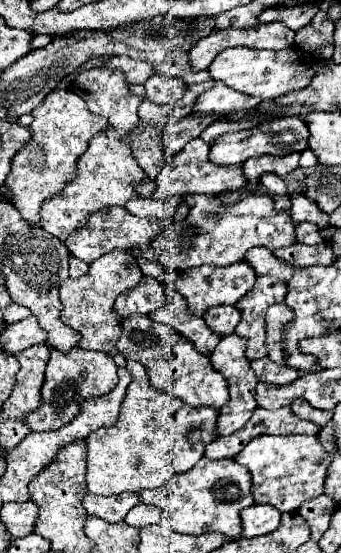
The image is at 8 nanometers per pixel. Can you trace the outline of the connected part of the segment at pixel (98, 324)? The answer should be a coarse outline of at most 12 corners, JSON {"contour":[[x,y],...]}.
{"contour":[[113,249],[65,279],[59,319],[79,347],[117,355],[117,295],[143,273]]}

